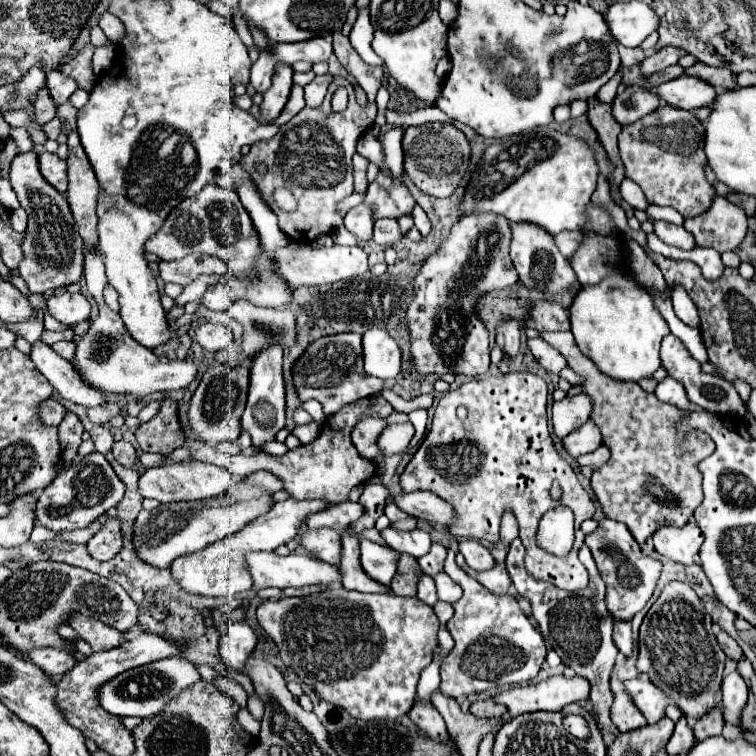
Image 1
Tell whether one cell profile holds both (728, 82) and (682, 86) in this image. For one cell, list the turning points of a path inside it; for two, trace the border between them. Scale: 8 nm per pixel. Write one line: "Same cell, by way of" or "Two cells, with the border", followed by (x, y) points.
Two cells, with the border (684, 74), (699, 77), (699, 79), (703, 79), (703, 81), (713, 85), (718, 91)

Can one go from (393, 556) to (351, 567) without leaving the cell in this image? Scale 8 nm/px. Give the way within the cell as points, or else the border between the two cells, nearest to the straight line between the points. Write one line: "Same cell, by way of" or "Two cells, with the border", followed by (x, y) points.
Two cells, with the border (360, 538), (360, 560), (361, 565), (365, 570), (365, 573), (369, 575), (371, 579), (374, 579), (375, 581), (382, 583), (382, 586), (389, 586)

